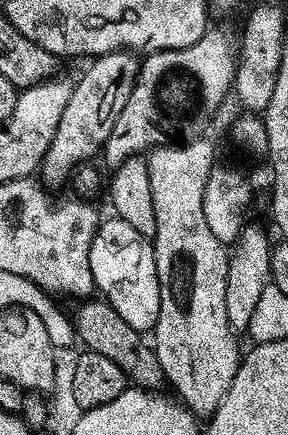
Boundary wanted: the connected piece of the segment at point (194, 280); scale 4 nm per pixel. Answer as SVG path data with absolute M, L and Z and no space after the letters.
M199 138L189 142L178 142L173 146L151 148L145 157L145 161L150 175L150 185L152 186L152 210L156 210L156 234L152 238L152 243L154 257L156 258L156 274L160 282L160 318L156 322L152 333L152 347L166 375L166 384L178 391L177 399L185 404L195 416L209 418L220 406L224 394L228 394L228 386L232 386L232 378L236 378L236 370L240 363L240 351L238 352L238 344L234 341L236 333L228 322L228 310L224 310L224 282L226 281L228 262L230 261L228 248L227 245L219 242L216 234L212 234L212 230L208 230L208 222L204 219L204 186L208 182L208 174L216 166L214 148L206 141L206 138Z

